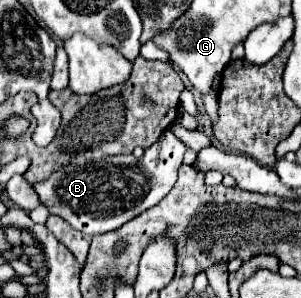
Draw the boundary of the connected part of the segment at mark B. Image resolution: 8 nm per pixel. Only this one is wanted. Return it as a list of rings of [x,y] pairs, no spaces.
[[[165,130],[165,134],[161,134],[161,138],[149,146],[141,158],[135,158],[133,154],[117,154],[103,156],[101,160],[93,160],[83,166],[67,164],[43,182],[35,184],[35,188],[49,214],[63,218],[65,210],[65,222],[71,228],[111,232],[141,212],[153,208],[169,194],[177,180],[183,154],[183,142],[179,142],[171,130]]]

